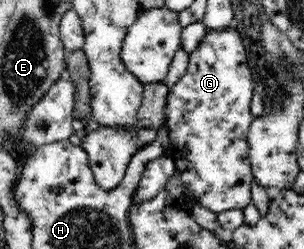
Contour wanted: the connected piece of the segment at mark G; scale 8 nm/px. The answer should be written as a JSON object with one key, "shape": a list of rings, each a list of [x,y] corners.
{"shape":[[[234,25],[218,31],[208,30],[200,46],[189,55],[186,75],[182,75],[182,79],[168,89],[164,113],[170,143],[164,149],[164,155],[174,160],[185,190],[194,195],[202,207],[215,214],[229,209],[244,209],[252,204],[253,177],[247,142],[247,133],[255,118],[250,110],[252,91],[252,71],[246,64],[242,36]]]}

